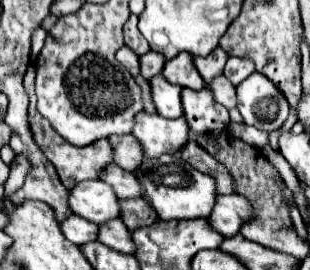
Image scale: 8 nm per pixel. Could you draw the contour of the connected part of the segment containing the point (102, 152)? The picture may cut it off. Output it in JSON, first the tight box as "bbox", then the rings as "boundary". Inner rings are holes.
{"bbox":[23,65,111,188],"boundary":[[[29,65],[27,72],[23,79],[24,88],[29,96],[29,128],[31,128],[31,134],[33,134],[33,140],[37,142],[37,146],[43,150],[43,154],[49,158],[49,162],[53,162],[53,166],[57,168],[57,174],[63,182],[65,188],[73,188],[75,184],[83,182],[83,180],[97,180],[99,178],[99,172],[103,170],[103,166],[107,166],[111,162],[111,146],[105,138],[89,144],[89,146],[83,146],[83,148],[77,148],[69,142],[65,142],[53,128],[51,124],[41,118],[41,114],[37,112],[37,97],[35,93],[35,77],[36,77],[36,66]]]}

